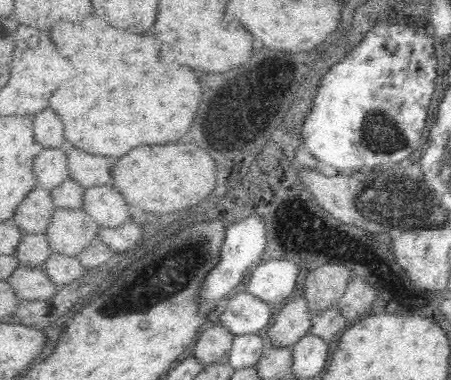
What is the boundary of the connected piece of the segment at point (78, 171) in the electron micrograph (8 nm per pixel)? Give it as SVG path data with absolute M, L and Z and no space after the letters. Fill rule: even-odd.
M61 147L66 156L69 178L77 181L81 187L110 185L110 168L116 163L116 157L105 157L86 153L81 149Z

